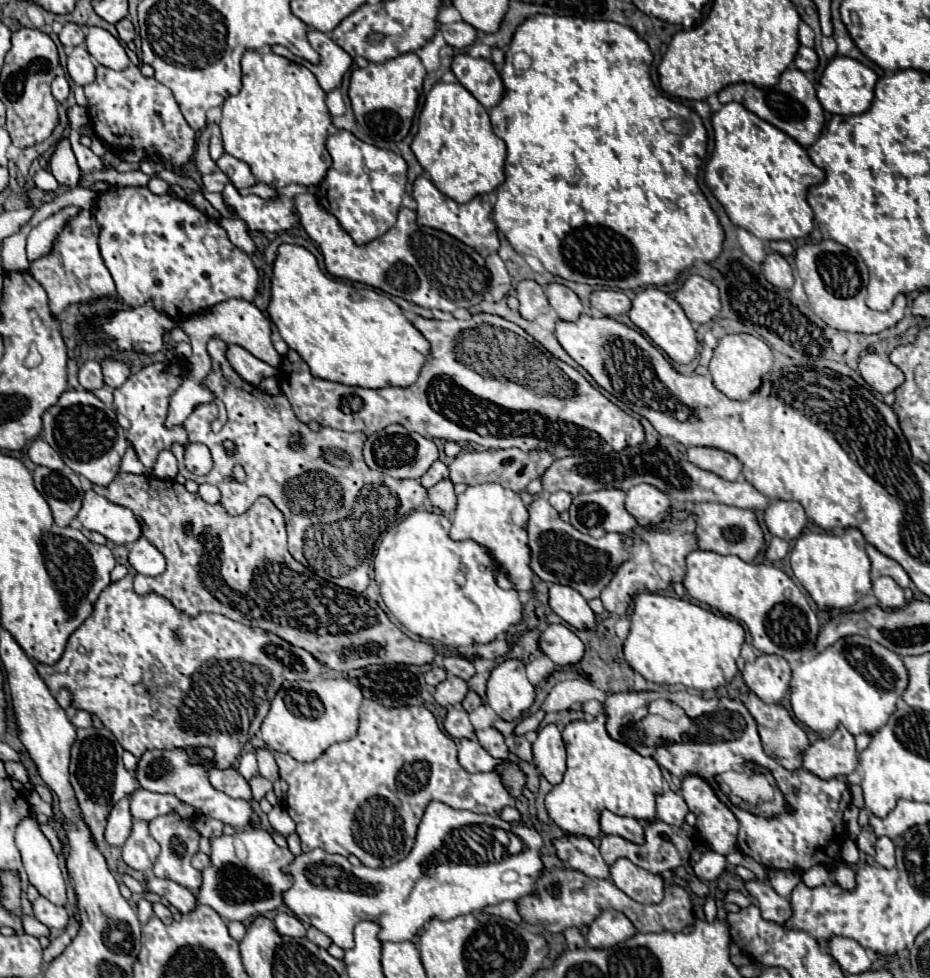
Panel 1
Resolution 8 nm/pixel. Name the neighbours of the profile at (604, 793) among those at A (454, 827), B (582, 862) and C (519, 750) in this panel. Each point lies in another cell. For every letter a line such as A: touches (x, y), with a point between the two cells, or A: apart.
A: apart
B: touches (582, 835)
C: apart

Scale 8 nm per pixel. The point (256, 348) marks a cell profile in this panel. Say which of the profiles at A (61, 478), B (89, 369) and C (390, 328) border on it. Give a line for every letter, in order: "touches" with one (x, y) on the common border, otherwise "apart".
A: apart
B: apart
C: touches (271, 323)

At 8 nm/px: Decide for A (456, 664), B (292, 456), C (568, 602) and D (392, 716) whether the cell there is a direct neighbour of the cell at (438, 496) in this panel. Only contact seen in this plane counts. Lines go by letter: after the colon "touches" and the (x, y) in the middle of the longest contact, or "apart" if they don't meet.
A: apart
B: touches (427, 496)
C: apart
D: apart

